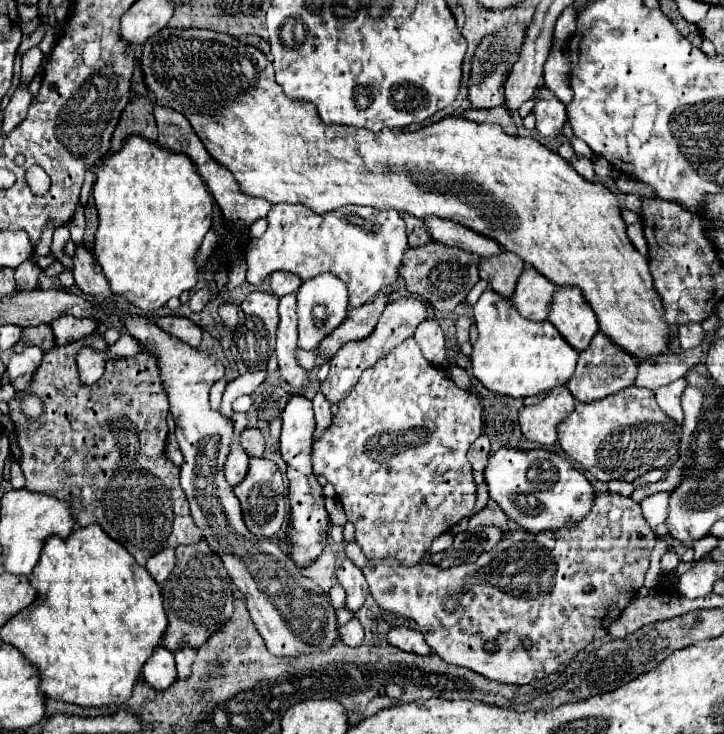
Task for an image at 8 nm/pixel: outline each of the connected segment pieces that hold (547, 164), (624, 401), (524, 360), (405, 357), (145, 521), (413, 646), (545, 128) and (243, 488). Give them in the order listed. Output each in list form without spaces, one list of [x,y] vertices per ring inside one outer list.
[[[163,28],[159,30],[155,36],[147,38],[141,44],[141,70],[143,70],[143,82],[147,86],[149,92],[155,94],[155,100],[159,106],[167,106],[179,114],[183,114],[191,128],[195,130],[195,134],[201,138],[201,142],[205,144],[207,152],[211,154],[211,158],[215,162],[219,162],[221,166],[225,166],[233,178],[237,180],[239,188],[243,194],[247,196],[255,196],[255,198],[265,198],[269,204],[305,204],[307,208],[311,208],[317,214],[325,214],[325,212],[333,212],[341,206],[347,204],[355,204],[355,206],[373,206],[379,210],[385,208],[393,208],[397,212],[409,212],[417,218],[427,218],[427,216],[439,216],[445,220],[453,220],[457,224],[463,224],[467,228],[471,228],[473,232],[487,236],[491,240],[495,240],[503,250],[509,252],[517,252],[529,266],[533,266],[535,270],[539,270],[545,278],[549,278],[553,284],[557,286],[577,286],[583,294],[583,298],[589,302],[589,306],[593,308],[597,320],[599,320],[599,330],[613,342],[617,344],[621,350],[625,350],[627,354],[635,356],[635,360],[639,362],[655,362],[657,356],[667,354],[669,352],[669,324],[663,318],[663,302],[659,300],[659,294],[653,288],[653,278],[649,272],[649,262],[645,256],[641,256],[635,246],[631,244],[631,240],[627,238],[627,224],[621,218],[621,208],[617,204],[617,198],[613,192],[609,192],[603,184],[595,184],[585,180],[583,176],[577,176],[577,172],[573,172],[573,168],[569,168],[569,164],[553,150],[545,148],[543,144],[539,144],[533,138],[519,138],[519,136],[507,136],[501,126],[497,124],[477,124],[465,118],[443,118],[439,122],[433,122],[429,126],[423,126],[415,132],[399,132],[399,130],[385,130],[385,132],[369,132],[363,128],[353,128],[353,126],[331,126],[321,124],[313,104],[305,102],[305,100],[291,100],[287,98],[287,94],[283,92],[283,88],[275,82],[275,74],[273,74],[273,64],[267,60],[267,56],[263,52],[259,52],[255,46],[231,36],[231,34],[223,34],[223,32],[213,32],[213,30],[203,30],[203,28]]]
[[[629,386],[595,402],[579,402],[557,426],[557,434],[565,454],[601,482],[633,482],[649,470],[665,468],[681,448],[681,426],[661,412],[651,390],[639,386]]]
[[[493,290],[481,294],[473,306],[473,318],[479,338],[473,344],[469,358],[475,378],[485,388],[513,398],[525,398],[549,392],[557,384],[567,384],[569,376],[573,376],[579,352],[563,340],[549,320],[533,322],[523,318],[509,298],[503,298]]]
[[[407,338],[405,342],[397,344],[387,356],[379,358],[371,368],[367,368],[361,374],[357,386],[347,394],[345,400],[339,402],[339,414],[333,418],[333,424],[329,426],[329,430],[325,430],[325,436],[317,444],[313,444],[313,472],[315,472],[315,476],[319,476],[319,474],[325,476],[333,484],[337,498],[339,498],[341,506],[345,508],[347,520],[353,522],[353,526],[355,526],[355,540],[363,548],[363,552],[369,560],[373,560],[377,556],[393,556],[403,566],[415,566],[423,560],[431,542],[439,534],[447,532],[449,528],[453,528],[455,524],[459,524],[461,520],[471,516],[473,506],[475,506],[477,486],[473,482],[473,470],[471,470],[471,464],[465,454],[467,454],[469,446],[481,436],[481,426],[483,426],[481,412],[483,412],[483,406],[481,406],[479,398],[471,390],[459,388],[447,376],[445,370],[437,370],[435,366],[431,366],[429,360],[425,360],[425,356],[421,354],[421,348],[417,346],[415,338]]]
[[[93,334],[93,336],[85,336],[73,344],[65,344],[65,346],[55,346],[53,350],[45,352],[43,354],[43,360],[41,360],[41,366],[37,368],[37,372],[33,374],[31,378],[31,384],[27,390],[23,392],[17,392],[17,394],[27,394],[27,392],[35,392],[37,396],[43,398],[45,402],[45,412],[39,420],[27,420],[23,416],[21,410],[15,410],[15,398],[9,402],[9,416],[17,428],[17,434],[19,434],[19,448],[23,452],[23,458],[21,458],[21,470],[25,474],[25,480],[27,480],[27,490],[29,492],[43,492],[43,494],[51,494],[51,496],[57,496],[57,498],[65,498],[71,502],[73,506],[73,514],[75,514],[75,520],[77,520],[77,526],[91,526],[91,524],[99,524],[115,542],[119,542],[123,548],[127,548],[127,552],[135,558],[135,562],[139,566],[145,566],[147,558],[161,552],[163,548],[177,548],[177,546],[183,546],[183,544],[197,544],[203,534],[201,530],[197,528],[197,524],[193,522],[191,518],[191,512],[189,512],[189,504],[187,504],[187,498],[185,498],[185,492],[181,490],[179,486],[179,466],[171,464],[171,460],[165,456],[165,440],[167,440],[167,424],[165,424],[165,418],[169,414],[169,400],[161,388],[161,380],[159,380],[159,372],[157,372],[157,360],[153,360],[153,356],[145,356],[143,352],[131,356],[131,358],[119,358],[119,360],[109,360],[107,362],[107,368],[105,368],[105,376],[101,376],[99,382],[95,384],[83,384],[79,380],[79,372],[77,372],[77,352],[79,348],[83,346],[89,346],[89,348],[95,348],[95,350],[101,350],[105,352],[107,348],[107,342],[103,340],[101,334]]]
[[[405,626],[391,628],[387,634],[387,640],[391,646],[405,650],[405,652],[413,652],[413,654],[421,654],[421,656],[431,652],[431,648],[425,644],[425,638],[421,636],[421,632],[405,628]]]
[[[541,84],[535,94],[535,122],[537,130],[549,140],[557,140],[559,130],[567,122],[565,106],[553,96],[549,88],[545,88],[545,84]]]
[[[251,458],[249,460],[249,476],[235,488],[235,496],[241,502],[243,508],[243,520],[247,528],[261,538],[271,538],[279,532],[283,520],[285,520],[285,496],[283,496],[283,476],[267,458]]]

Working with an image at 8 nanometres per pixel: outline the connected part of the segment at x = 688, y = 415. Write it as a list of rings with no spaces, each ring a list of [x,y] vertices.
[[[685,388],[681,404],[683,404],[683,412],[685,412],[685,422],[697,422],[697,416],[699,416],[701,404],[703,404],[703,394],[697,388]]]

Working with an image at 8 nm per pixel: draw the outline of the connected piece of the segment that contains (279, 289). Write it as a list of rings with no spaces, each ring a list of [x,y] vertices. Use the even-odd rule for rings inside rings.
[[[273,272],[269,276],[269,284],[275,296],[285,296],[285,294],[297,292],[297,288],[301,286],[301,280],[297,280],[297,276],[293,276],[291,272]]]

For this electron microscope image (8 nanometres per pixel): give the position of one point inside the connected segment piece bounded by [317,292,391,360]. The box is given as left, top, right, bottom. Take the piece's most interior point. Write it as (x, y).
(360, 322)

